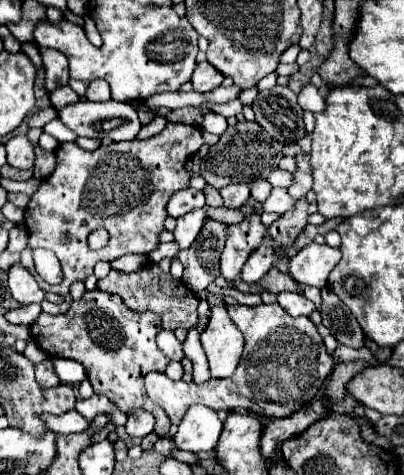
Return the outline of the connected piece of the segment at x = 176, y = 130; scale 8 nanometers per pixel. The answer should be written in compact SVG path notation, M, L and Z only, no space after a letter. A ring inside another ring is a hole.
M167 123L167 127L141 141L103 143L97 151L85 151L77 143L61 143L55 149L57 167L41 181L39 189L27 203L25 229L29 245L21 253L27 271L37 273L31 251L41 247L57 255L63 269L63 283L49 285L33 275L43 291L67 295L75 281L85 281L97 261L113 261L127 253L151 253L159 245L159 233L165 229L167 201L171 193L189 187L189 171L185 163L203 145L203 135L195 125ZM95 227L109 231L109 243L99 251L89 251L87 237Z

